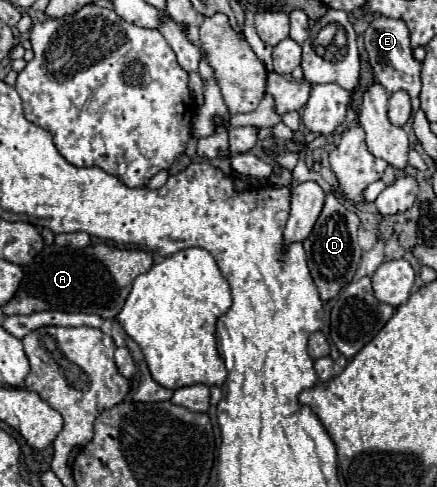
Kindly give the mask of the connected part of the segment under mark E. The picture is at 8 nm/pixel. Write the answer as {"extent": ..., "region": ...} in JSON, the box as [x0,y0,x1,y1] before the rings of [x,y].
{"extent":[363,16,421,98],"region":[[[379,16],[379,18],[369,22],[369,26],[363,34],[363,40],[365,40],[367,54],[369,54],[369,64],[375,72],[375,80],[379,80],[389,92],[405,90],[411,98],[419,96],[421,64],[413,58],[413,52],[411,52],[411,46],[409,46],[409,30],[407,30],[405,22]]]}

